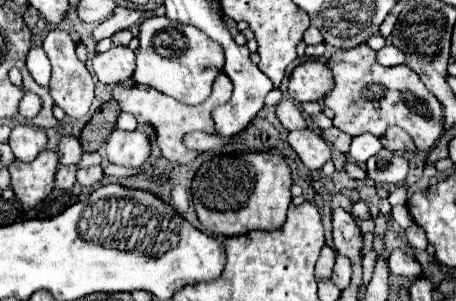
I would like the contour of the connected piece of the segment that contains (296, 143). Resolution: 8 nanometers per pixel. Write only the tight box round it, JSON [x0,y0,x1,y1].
[288,128,330,170]

